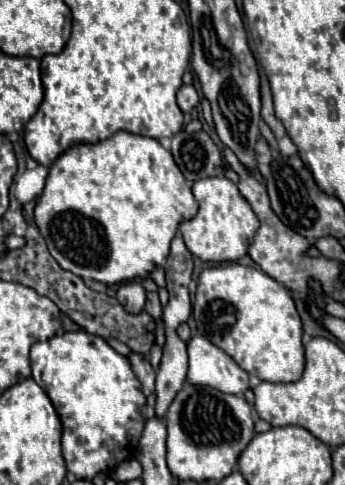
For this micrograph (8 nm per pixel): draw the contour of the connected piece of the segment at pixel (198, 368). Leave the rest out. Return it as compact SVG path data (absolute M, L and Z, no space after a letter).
M194 336L188 342L188 382L210 386L224 394L244 394L250 390L250 376L228 354L216 348L204 336Z

